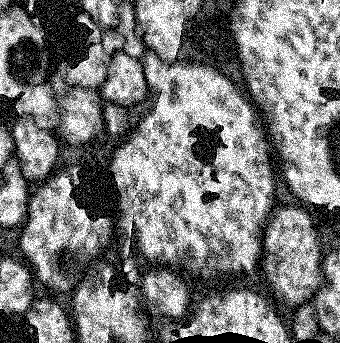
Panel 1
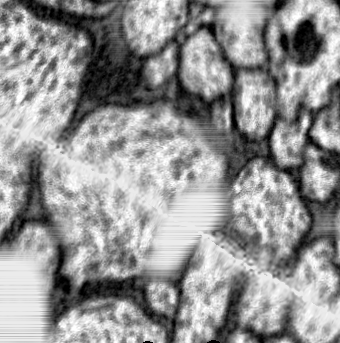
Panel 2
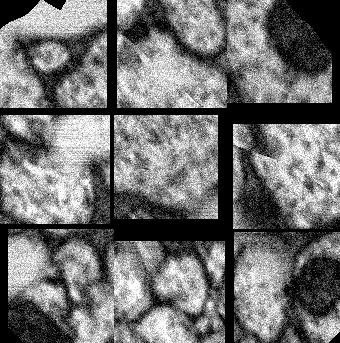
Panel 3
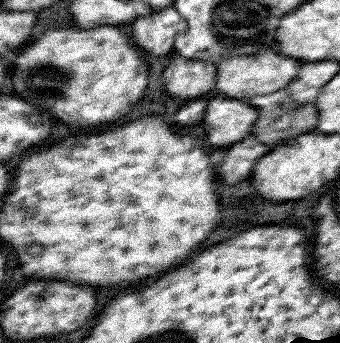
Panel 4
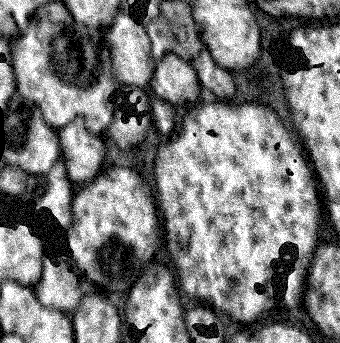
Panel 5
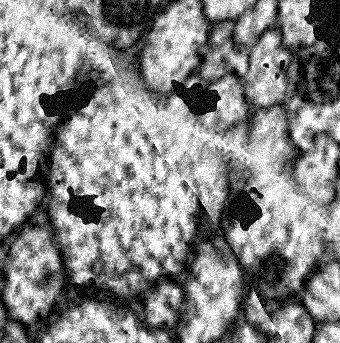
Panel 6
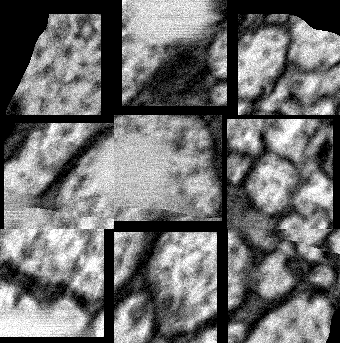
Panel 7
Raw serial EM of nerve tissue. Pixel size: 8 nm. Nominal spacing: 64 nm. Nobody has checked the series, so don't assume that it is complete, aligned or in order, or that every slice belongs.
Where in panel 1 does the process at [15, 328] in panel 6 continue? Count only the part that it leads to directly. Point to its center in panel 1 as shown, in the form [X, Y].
[305, 327]

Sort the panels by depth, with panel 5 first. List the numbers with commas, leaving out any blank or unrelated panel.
5, 4, 6, 1, 7, 3, 2

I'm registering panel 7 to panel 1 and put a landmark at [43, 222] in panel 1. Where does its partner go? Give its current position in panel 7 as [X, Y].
[232, 279]

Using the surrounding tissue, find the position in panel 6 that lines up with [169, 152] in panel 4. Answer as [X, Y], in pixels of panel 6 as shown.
[190, 154]

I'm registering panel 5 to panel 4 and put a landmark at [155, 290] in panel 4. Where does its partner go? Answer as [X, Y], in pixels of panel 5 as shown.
[331, 184]

